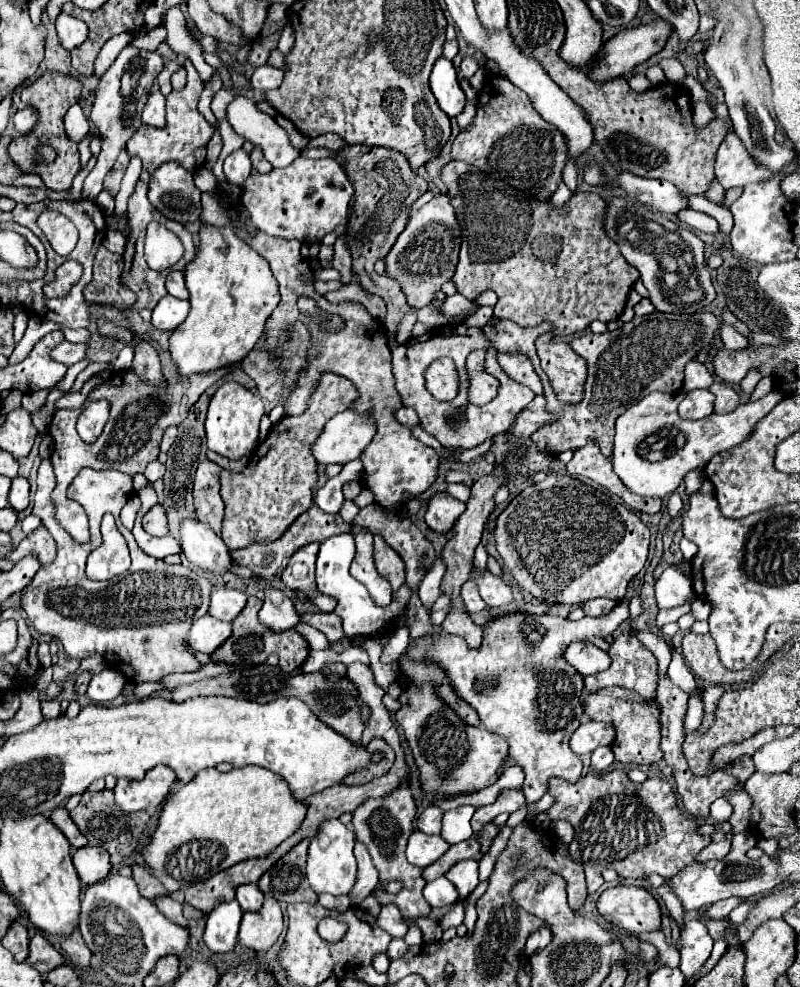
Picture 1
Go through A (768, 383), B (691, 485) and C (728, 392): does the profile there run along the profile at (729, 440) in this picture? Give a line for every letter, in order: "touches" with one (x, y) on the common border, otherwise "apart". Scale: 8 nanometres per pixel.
A: touches (763, 396)
B: touches (689, 470)
C: touches (730, 411)

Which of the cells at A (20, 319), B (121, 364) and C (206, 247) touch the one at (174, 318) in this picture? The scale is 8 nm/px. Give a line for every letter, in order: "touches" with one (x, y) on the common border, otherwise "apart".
A: apart
B: apart
C: touches (186, 317)

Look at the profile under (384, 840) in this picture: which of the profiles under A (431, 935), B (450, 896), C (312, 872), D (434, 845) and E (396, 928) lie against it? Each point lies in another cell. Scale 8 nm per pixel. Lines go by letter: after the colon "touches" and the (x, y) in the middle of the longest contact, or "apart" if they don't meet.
A: touches (416, 917)
B: touches (424, 897)
C: touches (353, 832)
D: touches (406, 855)
E: touches (396, 906)

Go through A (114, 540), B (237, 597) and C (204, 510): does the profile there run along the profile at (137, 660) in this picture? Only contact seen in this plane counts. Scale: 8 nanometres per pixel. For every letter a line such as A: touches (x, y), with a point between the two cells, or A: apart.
A: touches (101, 544)
B: touches (209, 598)
C: apart

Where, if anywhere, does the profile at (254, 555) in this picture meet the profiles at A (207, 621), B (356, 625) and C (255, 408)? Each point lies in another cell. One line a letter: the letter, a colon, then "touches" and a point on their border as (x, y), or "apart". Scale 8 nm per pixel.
A: apart
B: touches (334, 534)
C: apart

